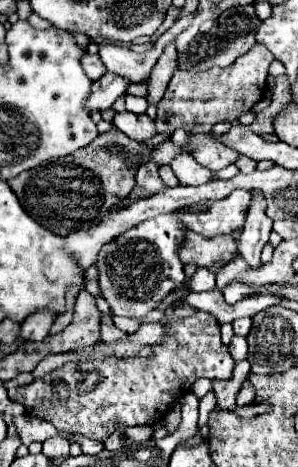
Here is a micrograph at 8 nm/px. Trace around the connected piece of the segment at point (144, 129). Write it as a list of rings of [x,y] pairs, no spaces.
[[[120,112],[114,116],[114,126],[122,130],[128,138],[132,140],[148,140],[156,136],[156,126],[154,120],[148,118],[146,114],[132,114],[132,112]]]

